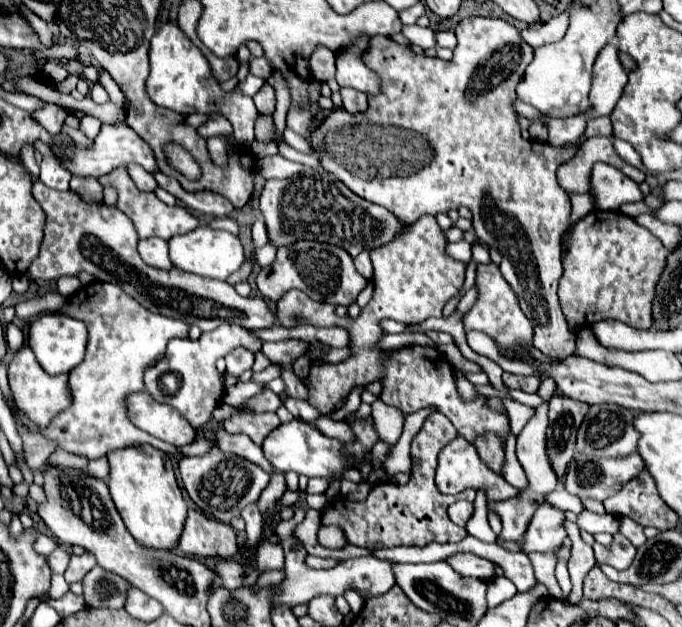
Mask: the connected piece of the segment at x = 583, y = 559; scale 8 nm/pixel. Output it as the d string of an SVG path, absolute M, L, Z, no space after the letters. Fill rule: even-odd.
M566 522L566 530L568 530L568 536L572 540L572 556L568 562L568 570L570 570L570 578L574 584L574 590L570 592L570 596L566 600L570 604L578 604L582 600L582 580L584 580L586 572L596 564L596 560L594 560L592 546L582 542L578 526L572 522Z

